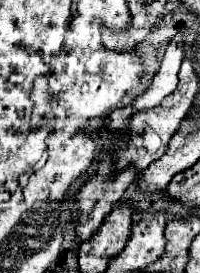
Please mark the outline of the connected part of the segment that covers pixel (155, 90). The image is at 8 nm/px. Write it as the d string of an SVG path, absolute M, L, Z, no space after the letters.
M176 34L164 54L162 66L156 72L152 84L146 88L144 94L140 94L132 104L128 104L126 108L120 108L120 116L116 116L114 112L108 116L108 126L122 128L126 124L126 118L130 116L130 112L136 112L140 108L154 108L156 104L160 104L176 86L178 86L178 68L182 64L184 58L184 50L182 50L184 42L182 42L182 34Z

